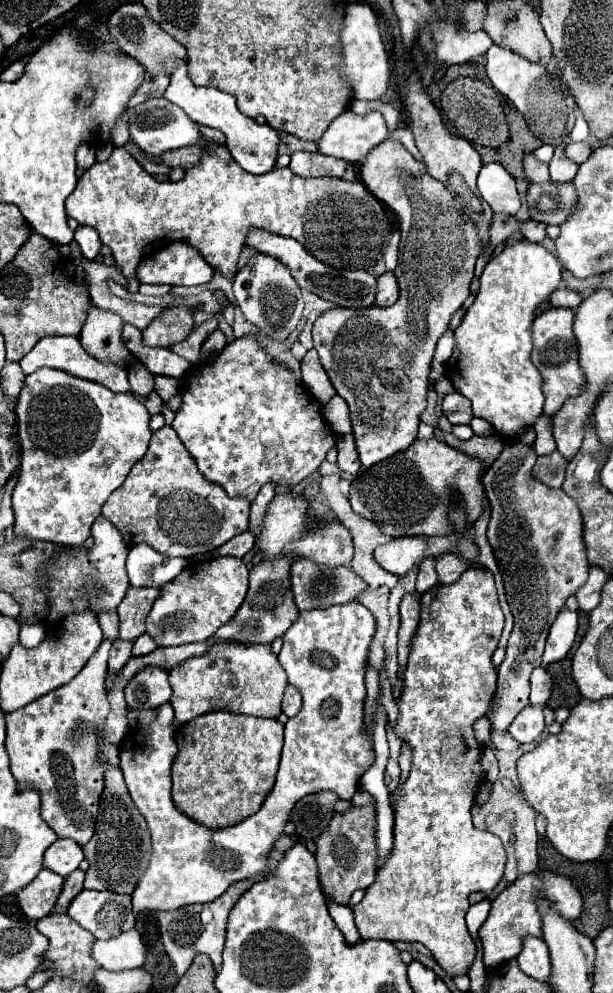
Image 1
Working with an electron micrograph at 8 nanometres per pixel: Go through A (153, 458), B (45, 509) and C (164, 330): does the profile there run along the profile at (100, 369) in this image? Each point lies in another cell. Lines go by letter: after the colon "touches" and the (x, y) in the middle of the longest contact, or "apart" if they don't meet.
A: apart
B: touches (79, 377)
C: apart

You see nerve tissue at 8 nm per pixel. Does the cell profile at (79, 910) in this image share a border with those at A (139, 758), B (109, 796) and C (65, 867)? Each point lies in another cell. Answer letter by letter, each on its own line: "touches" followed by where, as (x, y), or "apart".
A: touches (131, 905)
B: touches (107, 890)
C: apart

